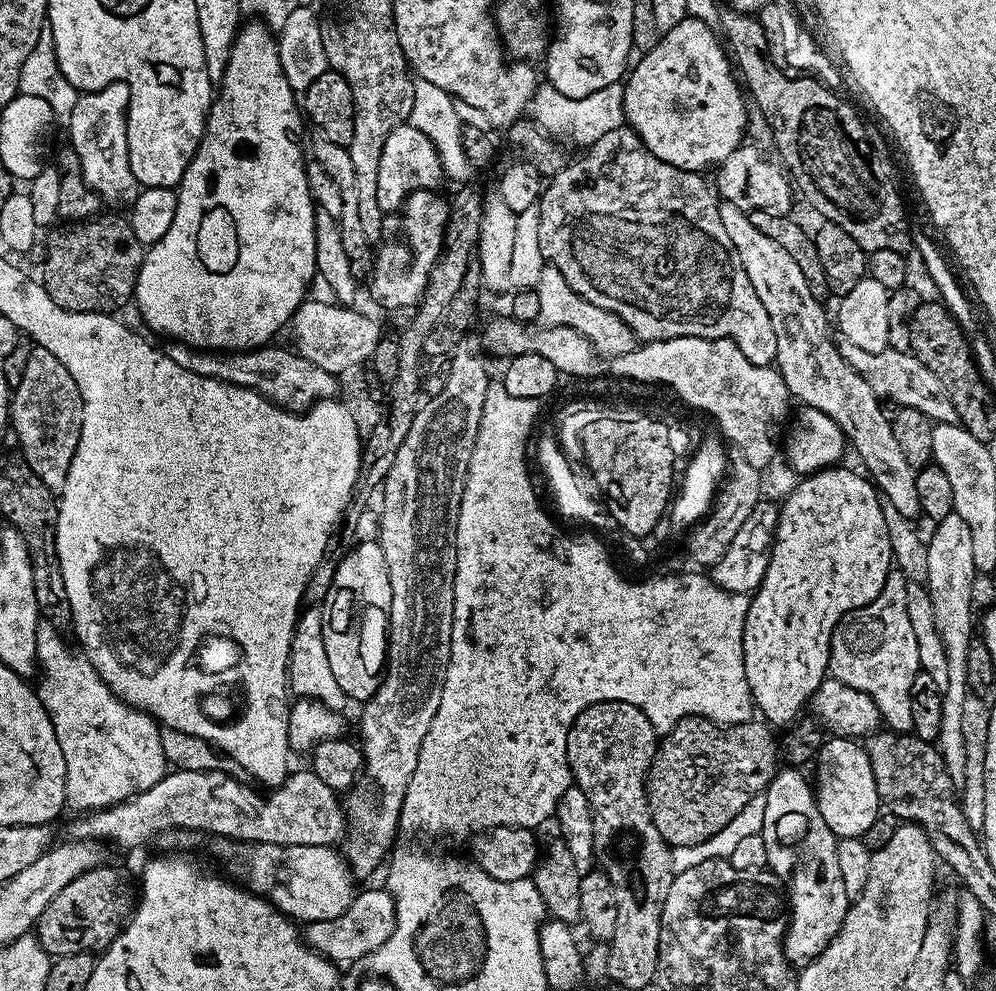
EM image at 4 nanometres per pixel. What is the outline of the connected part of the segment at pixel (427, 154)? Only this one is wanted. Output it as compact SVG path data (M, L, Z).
M407 122L390 130L382 145L382 158L378 158L378 206L385 214L399 213L412 192L439 189L439 184L445 180L438 150L434 150L434 142L430 142L422 130L414 130L414 126Z

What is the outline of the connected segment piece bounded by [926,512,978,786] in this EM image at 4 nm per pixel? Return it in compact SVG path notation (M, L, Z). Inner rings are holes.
M951 512L946 518L935 521L932 537L927 537L926 587L930 602L934 606L934 624L946 646L946 666L950 678L943 688L942 730L938 747L946 770L957 786L963 785L966 778L966 741L962 739L962 704L970 694L968 688L968 651L972 648L972 587L978 573L974 566L972 539L966 521Z

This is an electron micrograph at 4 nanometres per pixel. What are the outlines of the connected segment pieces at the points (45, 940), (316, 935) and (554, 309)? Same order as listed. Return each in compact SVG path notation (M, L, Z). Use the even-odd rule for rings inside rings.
M91 868L54 894L36 923L34 935L53 957L72 956L78 951L96 954L112 945L137 903L138 888L135 883L132 885L132 876L126 869Z
M386 888L361 889L342 914L336 918L319 919L303 927L302 939L321 956L343 964L364 959L380 945L384 945L396 925L396 904Z
M544 267L542 278L538 278L535 291L540 307L539 319L550 328L566 326L578 330L592 343L592 347L601 357L621 356L627 352L633 352L638 347L635 334L626 322L622 322L622 318L618 318L613 312L607 312L590 302L586 302L586 298L582 298L577 292L570 290L566 278L562 278L562 274L557 268Z

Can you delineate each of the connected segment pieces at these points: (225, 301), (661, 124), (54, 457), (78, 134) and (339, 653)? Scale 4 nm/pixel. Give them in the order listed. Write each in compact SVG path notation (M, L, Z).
M263 22L245 23L237 31L236 40L232 43L230 62L224 71L223 80L219 81L218 91L208 112L208 121L204 127L204 136L200 140L198 150L186 166L186 174L181 178L177 196L177 208L174 210L170 230L157 244L145 251L142 270L138 274L134 304L140 307L140 316L156 332L165 332L173 341L187 344L190 348L202 348L218 352L246 352L249 349L262 348L275 341L280 327L291 321L292 315L300 309L309 291L312 276L316 274L316 255L314 254L314 230L316 229L316 213L318 211L312 192L308 188L308 170L304 152L296 145L296 140L288 132L296 132L302 121L302 108L298 103L297 93L292 91L290 82L286 82L282 62L280 61L280 45L273 29Z
M688 15L678 22L678 26L674 26L674 30L661 35L654 50L639 57L636 69L634 64L624 84L624 119L627 127L640 135L654 158L670 162L670 166L678 166L687 172L703 173L704 168L711 169L730 158L730 154L734 154L734 150L745 139L750 115L741 81L730 63L729 53L723 43L720 45L716 41L712 32L715 31L706 22Z
M44 347L32 348L24 373L15 381L10 396L10 428L16 433L30 470L46 482L49 490L59 494L66 486L66 474L70 474L70 462L78 450L82 394L70 378L70 370Z
M115 80L102 90L94 90L77 95L74 110L66 122L70 146L78 154L80 176L96 191L105 205L131 205L136 200L142 185L130 170L130 154L126 142L128 129L128 103L130 86L124 80Z
M376 540L359 541L351 547L337 566L332 583L327 585L322 603L322 638L326 646L326 658L330 662L330 671L338 686L342 686L349 701L369 700L378 690L380 677L384 671L388 654L388 611L392 595L390 594L390 574L386 570L386 558L382 546Z

